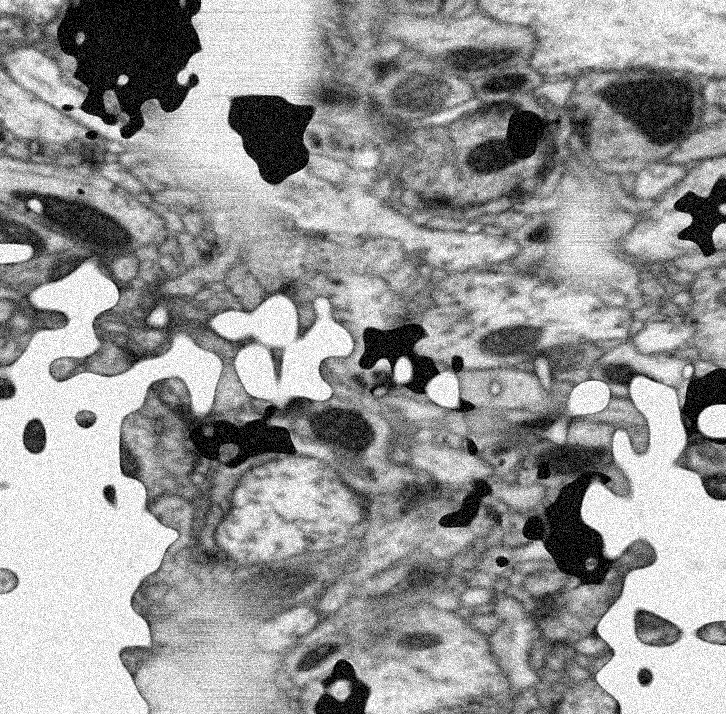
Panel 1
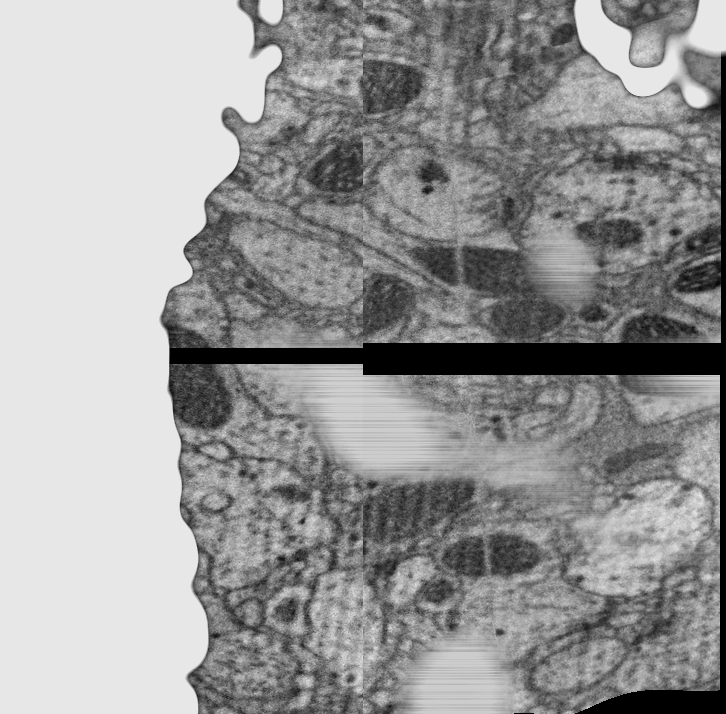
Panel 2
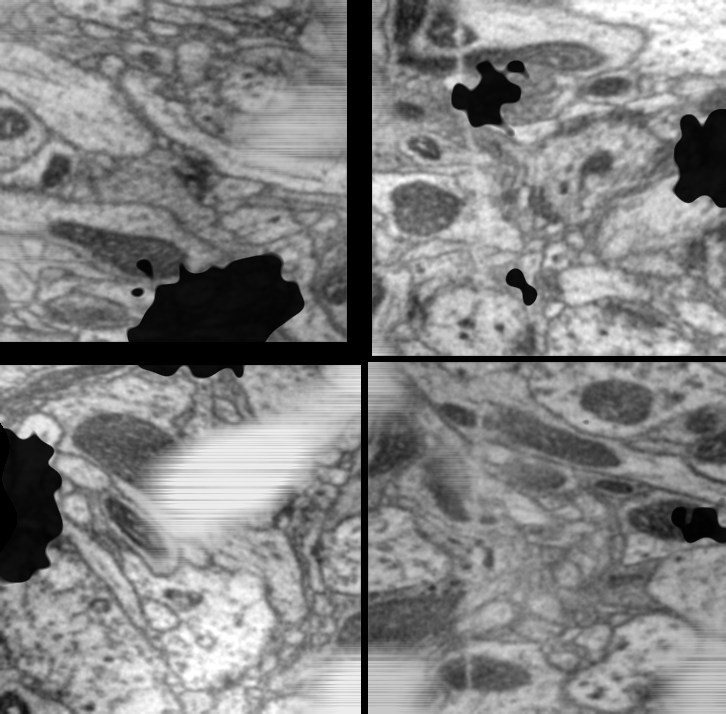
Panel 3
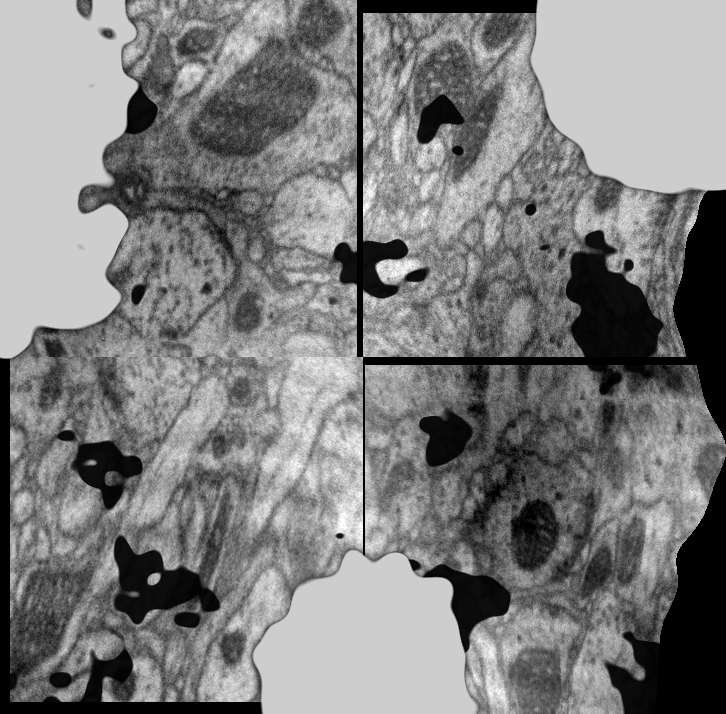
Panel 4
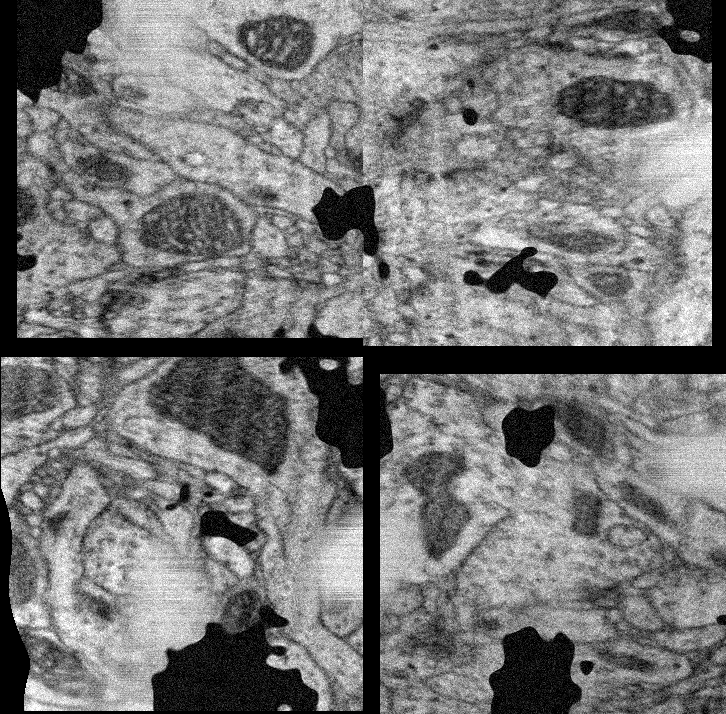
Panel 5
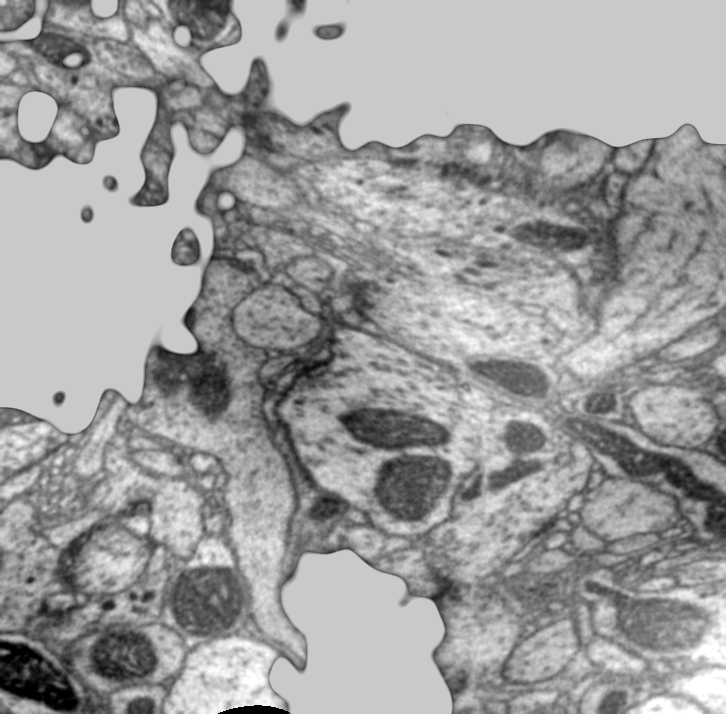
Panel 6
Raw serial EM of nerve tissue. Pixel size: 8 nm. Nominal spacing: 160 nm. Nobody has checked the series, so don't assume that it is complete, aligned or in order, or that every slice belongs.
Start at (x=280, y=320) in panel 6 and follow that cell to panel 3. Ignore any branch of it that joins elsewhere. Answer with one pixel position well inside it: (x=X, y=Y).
(x=290, y=404)

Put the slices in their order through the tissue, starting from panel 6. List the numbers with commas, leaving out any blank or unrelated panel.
6, 5, 4, 1, 3, 2

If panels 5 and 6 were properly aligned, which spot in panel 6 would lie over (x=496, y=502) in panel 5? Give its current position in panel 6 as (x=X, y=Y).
(x=465, y=461)

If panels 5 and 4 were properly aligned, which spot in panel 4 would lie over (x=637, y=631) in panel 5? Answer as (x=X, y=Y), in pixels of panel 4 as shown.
(x=70, y=423)

